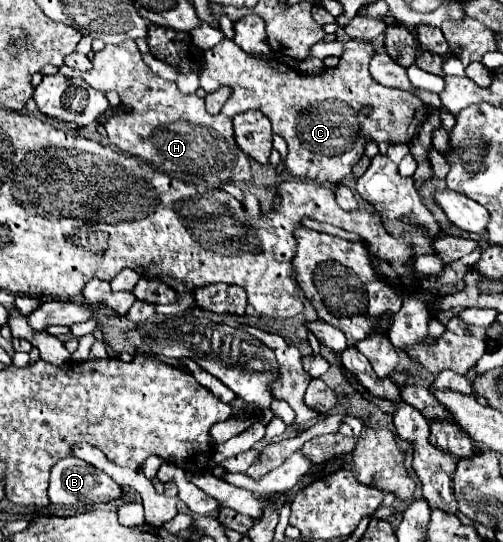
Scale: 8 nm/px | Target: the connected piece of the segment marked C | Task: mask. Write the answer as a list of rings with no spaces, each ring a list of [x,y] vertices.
[[[221,40],[217,46],[205,52],[205,66],[201,72],[201,88],[205,92],[215,92],[223,86],[231,90],[229,100],[223,104],[221,112],[233,118],[239,112],[259,110],[263,112],[273,128],[273,134],[279,134],[287,146],[289,156],[285,158],[285,168],[297,178],[309,178],[315,182],[341,184],[345,176],[351,174],[351,168],[361,160],[367,142],[387,142],[387,144],[409,144],[415,130],[421,126],[427,106],[423,100],[409,90],[387,88],[375,82],[369,74],[369,60],[375,54],[373,46],[361,40],[349,40],[343,44],[343,54],[339,56],[339,66],[325,68],[319,74],[303,74],[279,60],[257,58],[243,52],[233,40]]]

